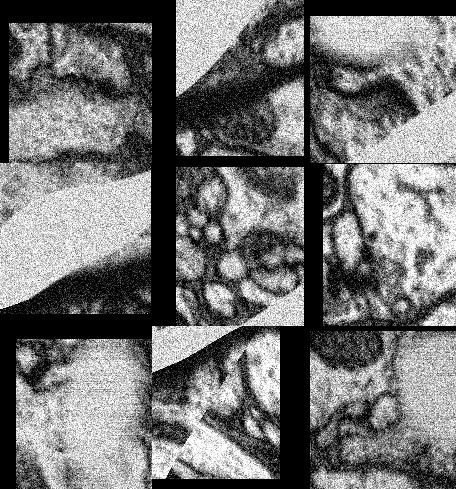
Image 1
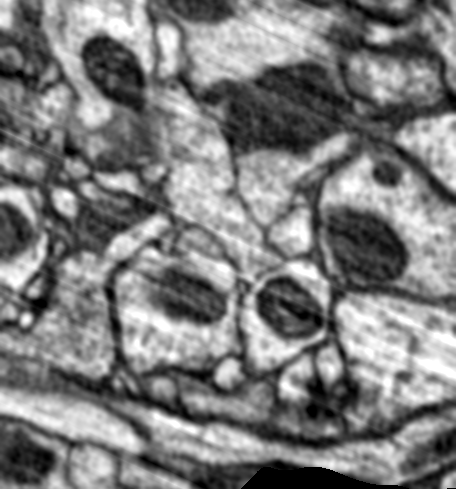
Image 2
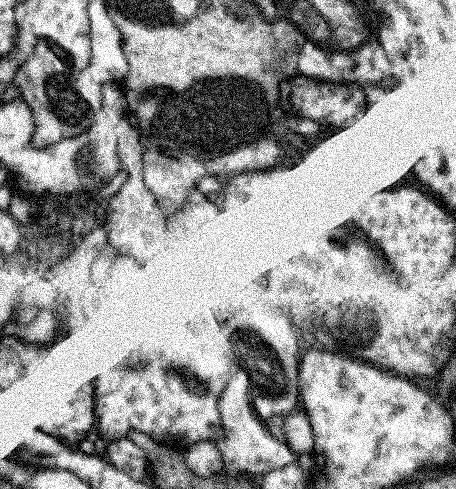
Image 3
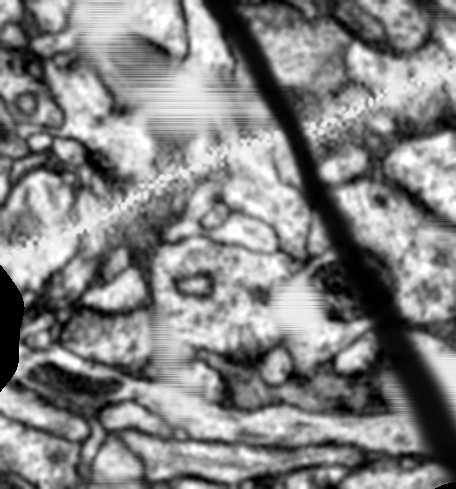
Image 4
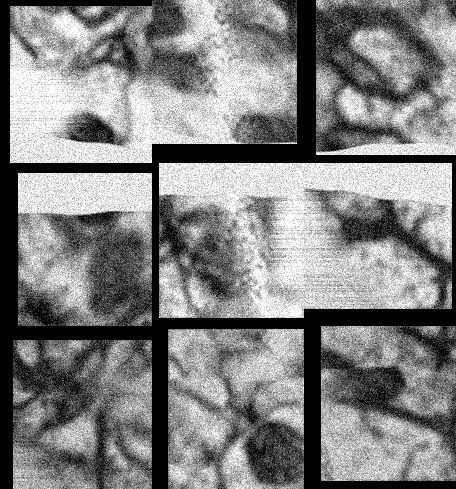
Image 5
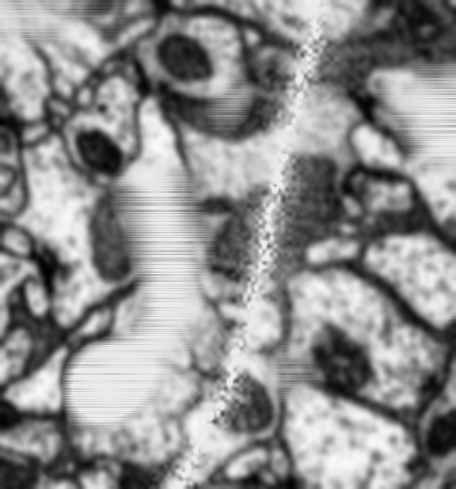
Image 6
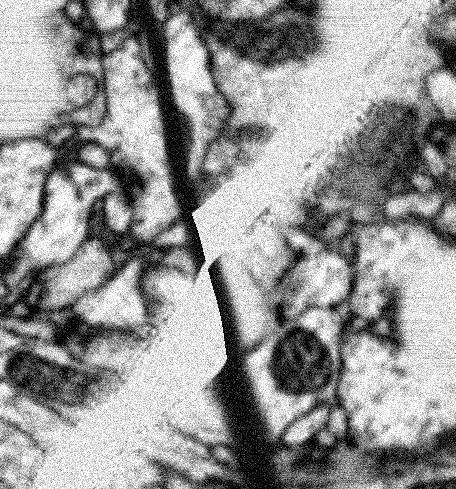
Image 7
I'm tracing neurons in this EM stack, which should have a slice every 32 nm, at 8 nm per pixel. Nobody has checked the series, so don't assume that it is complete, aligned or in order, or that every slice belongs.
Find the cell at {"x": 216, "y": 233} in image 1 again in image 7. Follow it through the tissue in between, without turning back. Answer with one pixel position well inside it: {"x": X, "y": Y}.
{"x": 96, "y": 158}

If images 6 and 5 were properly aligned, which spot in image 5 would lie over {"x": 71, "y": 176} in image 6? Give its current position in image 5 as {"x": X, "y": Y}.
{"x": 63, "y": 229}

